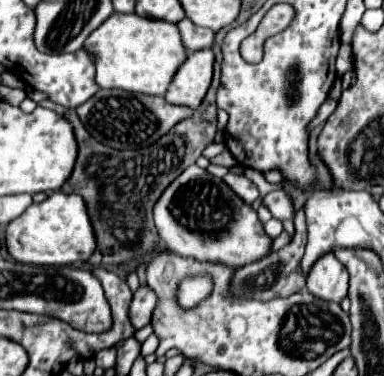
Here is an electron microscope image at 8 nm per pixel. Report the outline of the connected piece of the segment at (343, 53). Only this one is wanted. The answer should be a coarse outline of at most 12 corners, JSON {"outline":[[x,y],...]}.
{"outline":[[342,43],[336,71],[344,75],[352,69],[350,43]]}

